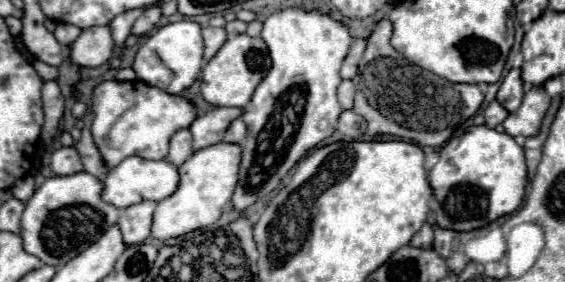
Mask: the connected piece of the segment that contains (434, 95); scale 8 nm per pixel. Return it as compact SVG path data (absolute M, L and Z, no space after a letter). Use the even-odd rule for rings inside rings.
M383 18L369 36L359 72L353 78L357 90L353 112L367 120L369 136L393 134L419 146L441 148L451 138L453 130L479 110L483 92L477 84L449 82L403 58L389 44L391 30L391 22Z

